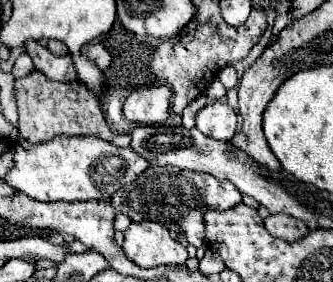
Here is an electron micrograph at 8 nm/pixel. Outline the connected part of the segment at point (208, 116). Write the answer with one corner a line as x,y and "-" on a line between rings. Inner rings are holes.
209,103
197,113
197,129
211,139
229,141
235,135
237,115
227,103

